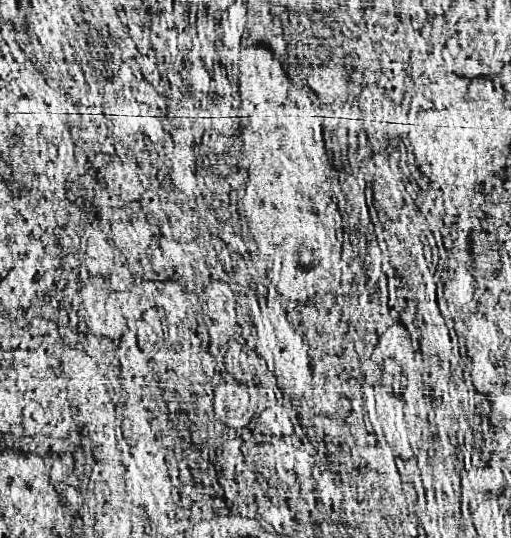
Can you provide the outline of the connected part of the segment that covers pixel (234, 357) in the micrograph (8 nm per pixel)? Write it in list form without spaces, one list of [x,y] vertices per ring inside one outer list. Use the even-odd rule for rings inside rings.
[[[228,340],[226,344],[226,356],[224,356],[224,366],[226,372],[236,380],[236,382],[248,382],[252,380],[254,368],[246,356],[246,352],[242,350],[238,340]]]

